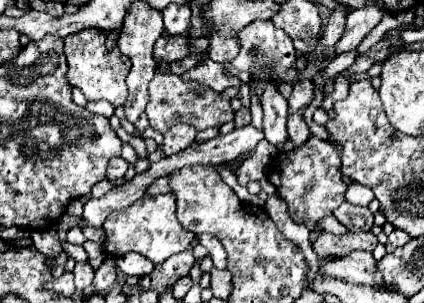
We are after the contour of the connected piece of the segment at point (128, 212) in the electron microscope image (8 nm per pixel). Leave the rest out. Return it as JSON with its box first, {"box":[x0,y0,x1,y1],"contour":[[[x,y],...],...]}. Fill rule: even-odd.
{"box":[103,194,195,264],"contour":[[[159,194],[155,198],[143,196],[135,204],[115,210],[103,222],[105,230],[105,250],[109,256],[123,256],[127,252],[139,252],[141,256],[149,258],[153,264],[161,264],[171,254],[183,252],[189,248],[191,240],[195,238],[193,232],[187,232],[177,216],[175,216],[175,194]]]}

